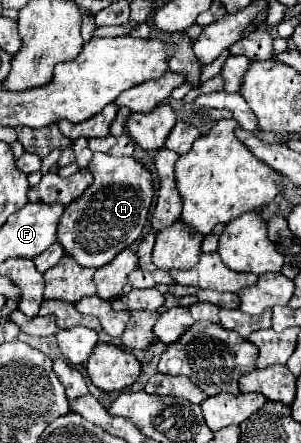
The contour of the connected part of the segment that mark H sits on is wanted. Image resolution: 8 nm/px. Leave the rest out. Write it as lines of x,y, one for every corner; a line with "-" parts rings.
98,152
90,162
90,172
94,182
80,198
66,206
60,218
58,242
64,254
74,258
80,266
102,268
140,238
152,204
154,186
150,172
134,158
116,158

